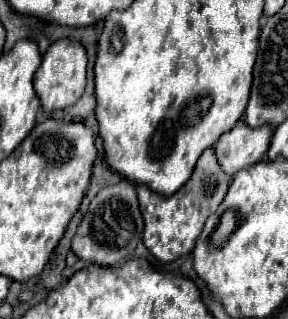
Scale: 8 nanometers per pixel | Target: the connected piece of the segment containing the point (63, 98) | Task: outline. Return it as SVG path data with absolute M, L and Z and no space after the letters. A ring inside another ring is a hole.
M57 40L49 46L49 50L43 54L39 70L35 72L35 90L41 100L41 108L45 112L65 110L81 98L85 90L85 66L87 66L87 52L81 44L71 40Z

